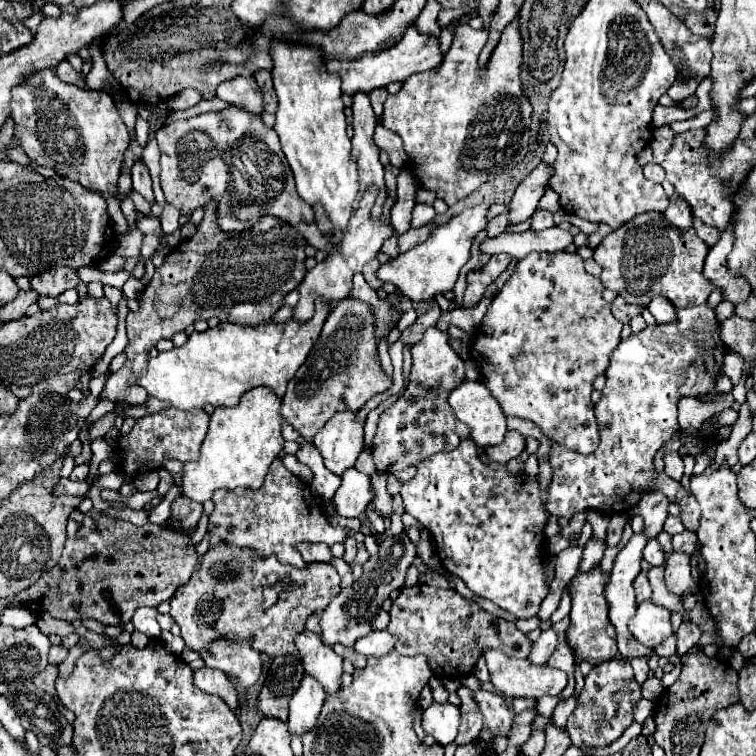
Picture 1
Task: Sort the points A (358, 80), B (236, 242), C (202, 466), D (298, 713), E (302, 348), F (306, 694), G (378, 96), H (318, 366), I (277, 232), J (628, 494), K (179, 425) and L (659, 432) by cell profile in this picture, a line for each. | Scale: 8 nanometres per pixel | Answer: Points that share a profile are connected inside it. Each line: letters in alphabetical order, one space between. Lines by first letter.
A
B I
C
D F
E
G
H
J L
K

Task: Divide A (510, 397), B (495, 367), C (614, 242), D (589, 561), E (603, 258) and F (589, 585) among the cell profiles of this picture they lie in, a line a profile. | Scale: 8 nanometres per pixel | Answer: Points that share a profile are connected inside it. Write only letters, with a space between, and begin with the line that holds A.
A B
C E
D
F

